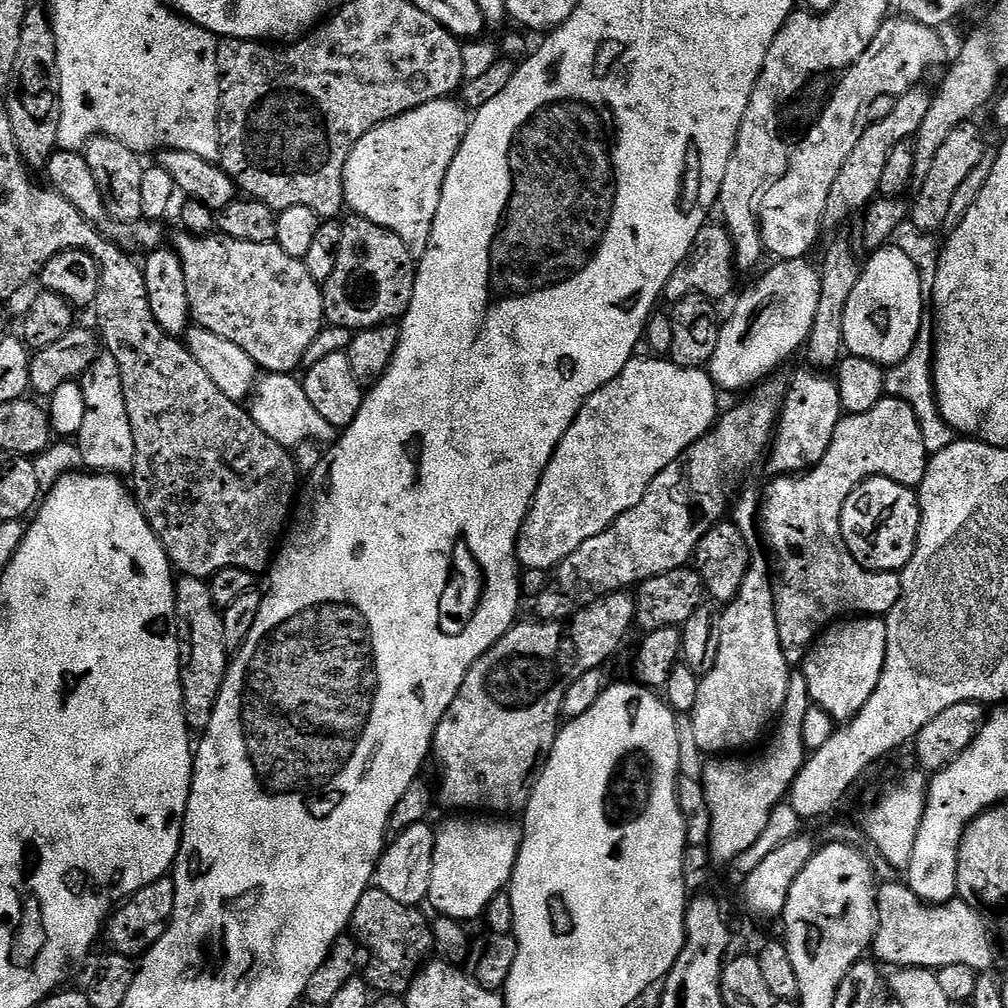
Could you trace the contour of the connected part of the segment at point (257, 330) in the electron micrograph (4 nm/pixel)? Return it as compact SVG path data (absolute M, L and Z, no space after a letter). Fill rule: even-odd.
M180 234L176 244L174 243L174 251L180 255L182 270L186 274L191 319L199 327L246 350L257 369L265 373L292 374L297 371L296 367L299 369L303 365L306 350L310 350L310 342L314 342L314 338L318 338L318 334L326 326L321 281L310 278L310 270L306 270L303 260L290 258L290 254L286 254L286 250L282 250L275 242L238 242L238 238L223 234Z

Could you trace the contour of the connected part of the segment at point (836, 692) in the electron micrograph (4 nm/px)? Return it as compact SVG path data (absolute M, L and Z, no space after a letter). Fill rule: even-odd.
M861 616L841 618L828 625L812 642L808 653L804 655L802 671L808 687L808 699L813 705L821 708L835 722L847 722L854 719L858 710L870 702L870 694L878 686L878 678L882 678L882 666L886 662L887 619L879 616Z

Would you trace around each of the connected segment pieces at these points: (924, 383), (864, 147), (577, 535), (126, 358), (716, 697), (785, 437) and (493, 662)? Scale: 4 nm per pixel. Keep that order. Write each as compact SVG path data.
M925 318L920 323L918 338L914 346L910 346L910 354L902 358L902 362L891 365L884 373L884 391L887 395L898 398L914 410L914 418L918 418L918 427L922 430L922 442L926 446L929 457L942 454L946 446L950 446L958 439L958 433L952 429L950 422L942 416L938 406L936 387L932 381L932 358L934 355L934 324L931 319Z
M917 86L897 96L894 110L890 110L890 115L882 118L882 122L869 123L865 128L862 138L858 138L858 143L854 146L854 151L847 156L846 163L842 165L842 170L838 170L834 186L830 186L830 198L826 198L828 207L826 216L829 221L844 220L851 212L859 213L880 196L882 173L886 161L890 159L890 150L915 137L918 126L922 126L926 113L930 110L933 93L923 92L922 89L923 87Z
M652 358L656 360L640 359L632 359L614 379L606 382L606 386L602 386L602 390L598 390L589 400L584 401L582 410L574 418L570 430L566 430L562 442L554 450L552 460L542 474L540 485L534 494L532 505L528 511L528 517L524 520L520 537L516 543L516 558L520 562L521 569L555 569L566 557L574 554L574 550L578 550L578 546L582 546L582 542L586 542L586 538L594 538L594 534L605 532L619 516L626 514L626 510L638 506L638 502L642 502L642 498L648 493L650 482L654 482L654 478L658 478L658 474L662 474L662 470L666 470L666 466L670 466L670 462L677 460L696 440L702 439L712 429L713 424L716 423L718 419L718 411L716 412L718 389L713 384L711 375L704 368L683 368L672 363L671 359L668 358Z
M72 212L70 218L72 219L71 247L93 256L100 267L100 289L94 305L97 324L95 324L95 327L98 329L98 335L106 352L113 355L115 361L118 362L118 371L121 374L126 413L129 414L130 429L133 431L134 450L136 451L136 465L130 475L130 484L134 489L134 495L136 501L140 504L140 509L150 522L154 534L162 542L166 554L172 559L173 569L177 573L193 576L199 580L208 580L214 574L218 574L218 570L230 570L231 568L250 570L257 574L263 573L263 568L265 567L265 571L273 563L282 543L282 537L289 527L290 517L294 512L294 501L298 496L298 484L296 488L298 473L296 463L292 461L292 452L287 448L278 446L278 442L274 442L274 438L269 438L263 432L262 426L258 426L258 422L254 422L251 411L243 403L226 398L226 394L222 394L222 390L218 390L218 385L210 378L210 374L206 374L206 370L202 370L198 358L194 358L194 354L190 354L188 345L183 339L166 334L162 330L162 326L158 326L158 322L154 318L154 310L150 310L150 298L146 294L146 278L144 277L143 267L137 261L135 264L124 253L127 251L121 245L105 235L95 224L90 223L85 216Z
M758 550L752 552L748 576L742 578L739 594L720 612L718 662L714 662L714 670L710 670L710 674L699 677L697 705L690 713L690 721L695 741L704 754L732 754L740 750L736 748L744 748L756 741L766 726L771 721L773 723L783 711L789 694L792 666L786 662L782 654L782 642L778 638L776 599L772 593L774 580L770 575L770 560L763 551L761 552Z
M811 366L803 367L793 374L792 381L787 381L784 405L780 407L780 418L776 421L776 430L766 452L766 461L768 460L768 468L773 477L791 476L813 468L822 460L822 454L830 450L830 438L834 438L834 430L842 418L835 379L827 371Z
M628 590L612 592L577 607L565 621L531 619L525 624L513 624L493 648L486 650L486 654L470 666L454 702L450 702L446 714L438 722L431 751L440 767L438 800L448 808L456 808L452 810L481 808L484 814L523 813L544 763L550 758L550 750L554 750L556 735L562 727L560 711L568 691L619 650L620 643L636 624L636 597Z

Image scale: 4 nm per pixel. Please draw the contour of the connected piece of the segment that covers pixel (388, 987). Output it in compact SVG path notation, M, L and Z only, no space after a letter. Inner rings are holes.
M375 886L368 887L362 898L358 898L350 928L366 953L362 975L373 993L403 997L416 973L433 955L432 926L429 917L424 917L420 911L419 907L397 902Z

